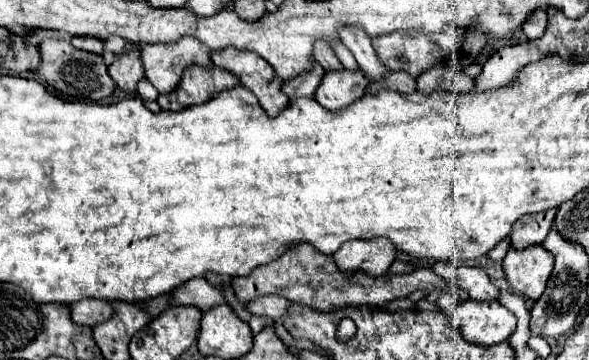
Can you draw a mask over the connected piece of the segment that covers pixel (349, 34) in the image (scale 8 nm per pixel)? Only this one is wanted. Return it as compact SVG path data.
M345 25L343 29L339 29L339 39L353 53L363 73L367 73L373 81L383 81L389 69L379 63L379 59L375 57L375 49L371 47L371 37L367 37L361 27Z

